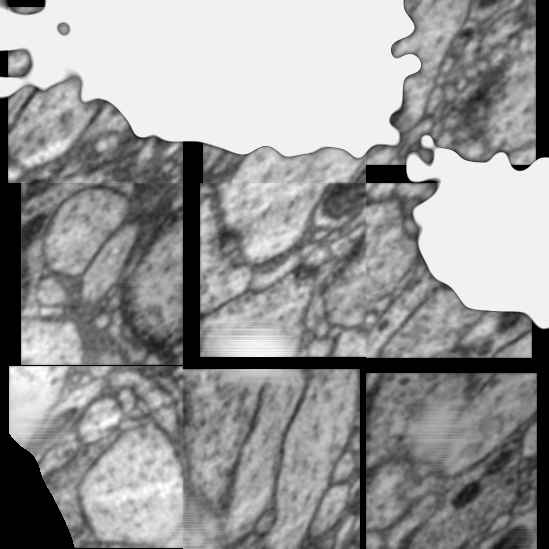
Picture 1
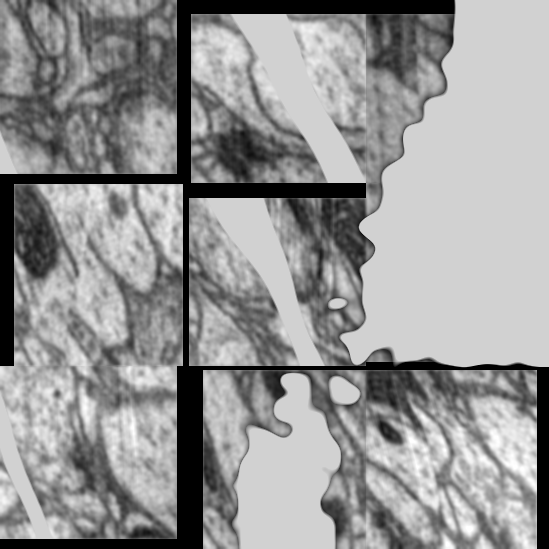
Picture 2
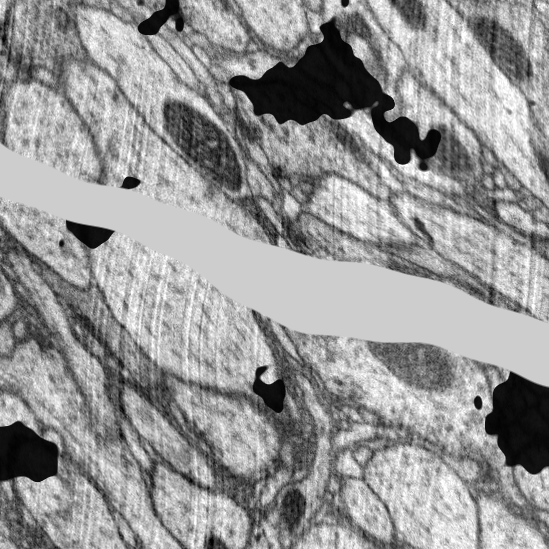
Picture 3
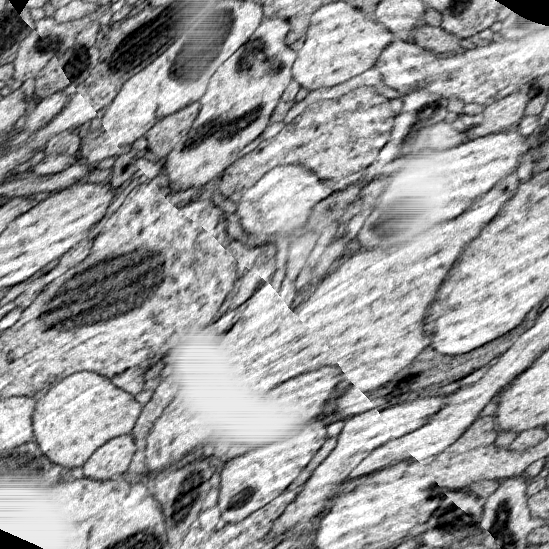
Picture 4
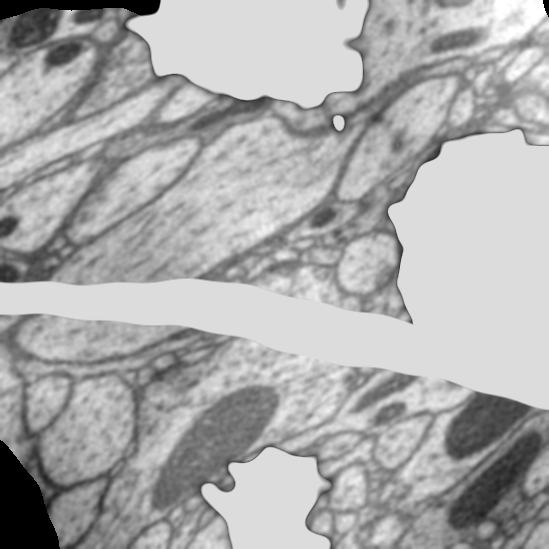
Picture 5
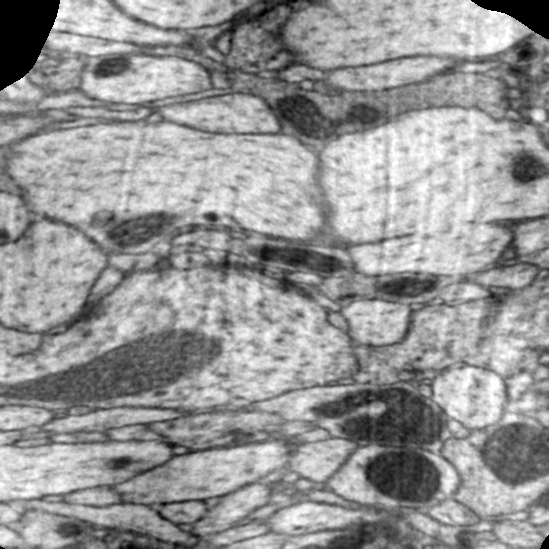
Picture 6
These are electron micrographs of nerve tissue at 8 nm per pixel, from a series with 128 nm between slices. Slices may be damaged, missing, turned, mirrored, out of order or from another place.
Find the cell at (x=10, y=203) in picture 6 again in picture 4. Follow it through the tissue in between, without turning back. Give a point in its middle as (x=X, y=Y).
(x=114, y=459)

